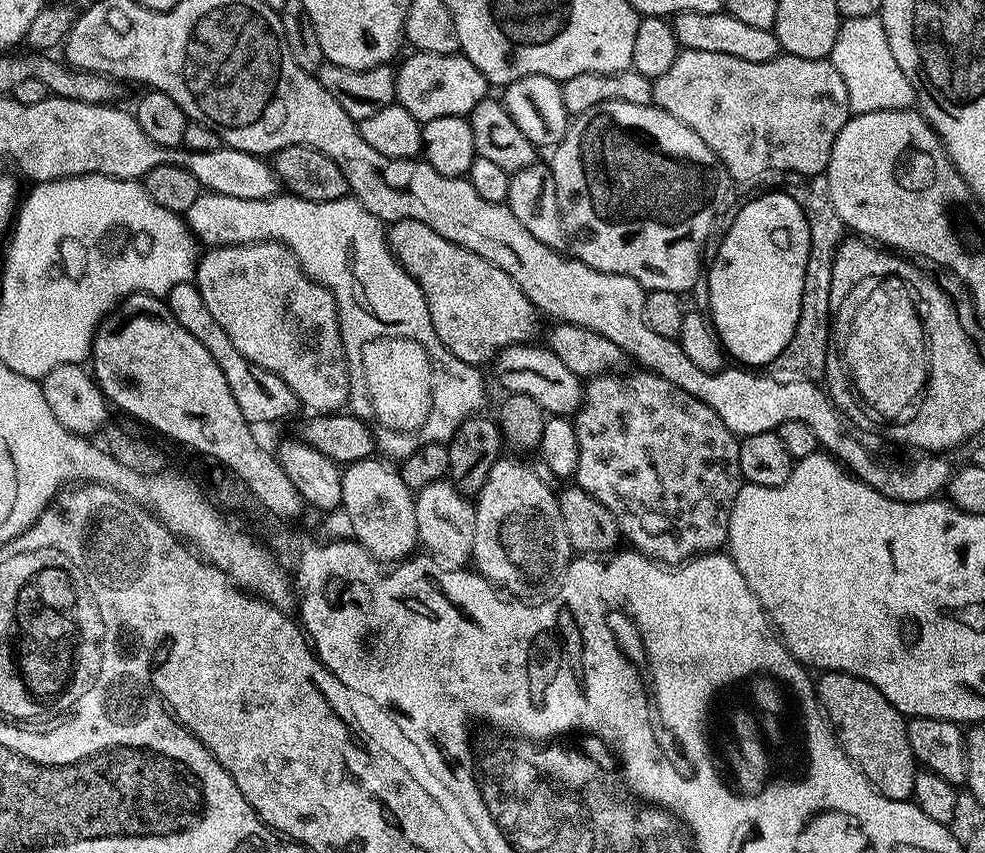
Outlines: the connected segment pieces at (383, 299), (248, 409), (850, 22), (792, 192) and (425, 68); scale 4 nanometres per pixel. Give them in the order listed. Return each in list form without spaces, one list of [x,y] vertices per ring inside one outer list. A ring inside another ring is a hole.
[[[277,194],[269,200],[231,198],[232,212],[207,212],[205,206],[201,199],[194,202],[186,214],[188,226],[203,243],[205,240],[208,246],[282,244],[313,283],[332,293],[349,369],[359,370],[362,366],[362,356],[368,356],[363,348],[366,342],[377,338],[408,340],[408,352],[428,352],[432,357],[431,427],[445,428],[445,433],[451,434],[481,411],[484,404],[481,369],[462,362],[436,339],[422,290],[388,251],[381,221],[371,216],[359,200],[314,202],[303,200],[301,196]]]
[[[195,283],[179,284],[168,291],[166,303],[169,312],[178,322],[178,326],[184,327],[189,334],[194,334],[202,346],[206,346],[210,358],[218,364],[218,370],[222,370],[223,377],[226,378],[226,386],[230,388],[230,394],[234,394],[234,402],[238,402],[238,410],[242,410],[242,418],[246,418],[253,426],[259,424],[272,424],[275,420],[282,420],[286,416],[292,416],[296,411],[301,411],[302,405],[298,394],[278,378],[278,374],[270,374],[262,366],[250,362],[230,342],[226,335],[226,330],[214,322],[214,314],[206,310],[206,301],[202,298],[199,288]]]
[[[879,15],[845,19],[838,30],[830,59],[846,82],[848,106],[853,113],[898,111],[913,107],[914,93],[910,80],[902,74],[902,66],[898,66],[890,50]]]
[[[821,174],[811,178],[800,178],[797,184],[787,185],[786,191],[794,202],[804,211],[808,219],[808,229],[812,234],[812,246],[808,250],[806,278],[802,286],[802,302],[798,322],[794,326],[794,334],[790,342],[766,365],[766,375],[774,378],[774,382],[820,382],[824,379],[826,354],[828,353],[828,333],[830,331],[830,297],[832,295],[832,264],[836,260],[836,249],[841,247],[846,236],[843,222],[834,210],[834,202],[830,202],[827,175]]]
[[[413,51],[397,67],[395,103],[401,104],[411,116],[421,122],[447,116],[467,117],[477,101],[489,95],[488,79],[462,54],[430,54]]]

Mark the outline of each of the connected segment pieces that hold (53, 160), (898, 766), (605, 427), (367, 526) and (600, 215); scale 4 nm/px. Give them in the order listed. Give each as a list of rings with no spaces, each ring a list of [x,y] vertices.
[[[51,94],[42,102],[34,102],[32,116],[40,120],[40,128],[32,128],[32,132],[40,132],[40,136],[32,136],[32,140],[36,140],[36,144],[44,144],[44,148],[36,148],[36,152],[32,152],[32,172],[27,175],[27,179],[32,182],[47,182],[65,176],[99,174],[133,180],[143,178],[150,170],[154,170],[154,166],[165,163],[166,149],[150,142],[150,138],[142,134],[142,126],[138,126],[136,117],[131,111],[123,112],[116,107],[87,104],[81,100],[67,100]]]
[[[825,672],[819,678],[815,685],[821,709],[848,759],[884,797],[909,799],[914,793],[918,763],[908,742],[907,719],[864,679],[845,672]]]
[[[635,370],[636,372],[628,372],[625,376],[612,376],[616,374],[599,374],[593,375],[591,379],[583,385],[582,388],[582,403],[576,409],[574,415],[570,420],[570,427],[572,434],[576,442],[576,457],[578,458],[578,466],[576,467],[576,475],[574,477],[575,487],[580,488],[581,491],[593,496],[602,506],[606,506],[606,510],[610,510],[610,514],[616,520],[616,525],[620,527],[621,537],[625,541],[629,540],[631,547],[635,551],[639,552],[641,556],[648,557],[649,560],[655,561],[661,566],[679,566],[686,564],[691,560],[695,560],[697,557],[706,556],[715,553],[717,550],[723,549],[728,542],[728,519],[730,518],[730,510],[732,509],[732,503],[734,498],[738,494],[740,485],[742,483],[742,477],[740,474],[740,467],[738,466],[738,446],[740,440],[736,433],[731,432],[726,426],[726,422],[722,422],[722,418],[718,418],[718,414],[714,414],[714,410],[710,410],[710,406],[706,406],[706,402],[702,402],[698,398],[694,398],[690,394],[686,394],[686,390],[682,390],[678,386],[674,386],[674,382],[666,382],[666,378],[661,376],[655,376],[653,372],[647,370]]]
[[[376,458],[360,460],[347,465],[342,472],[342,512],[348,515],[348,522],[361,548],[373,561],[380,560],[387,566],[409,559],[417,547],[414,493],[402,482],[399,471],[379,464]]]
[[[611,100],[602,102],[598,106],[590,106],[582,115],[575,117],[569,123],[566,134],[560,139],[559,144],[551,149],[552,161],[550,167],[554,186],[556,187],[556,197],[558,198],[558,210],[560,211],[560,221],[564,227],[564,234],[567,243],[572,243],[571,255],[580,260],[586,266],[594,270],[602,270],[610,274],[619,276],[629,276],[642,285],[645,290],[670,290],[687,294],[696,284],[696,279],[701,279],[700,255],[704,252],[704,243],[708,240],[708,235],[712,232],[712,223],[716,220],[716,211],[720,208],[720,203],[724,200],[724,195],[728,192],[730,177],[728,171],[724,169],[720,159],[686,126],[686,122],[678,122],[674,114],[666,114],[666,110],[656,107],[650,103],[646,106],[634,106],[634,102],[622,102],[621,100]]]

